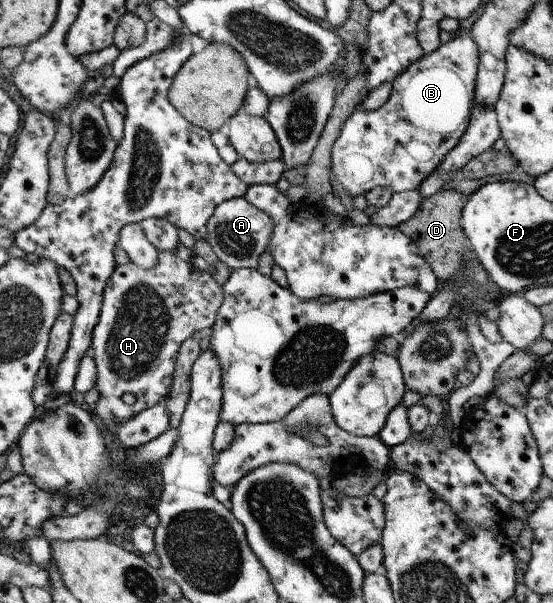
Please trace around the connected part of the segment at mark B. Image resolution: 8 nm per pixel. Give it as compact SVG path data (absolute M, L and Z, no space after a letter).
M463 33L441 45L432 54L425 54L418 62L408 67L392 83L388 103L379 109L359 107L353 111L343 127L330 154L330 171L333 177L355 198L368 194L373 187L389 187L393 192L414 191L425 179L436 172L437 167L460 144L467 133L476 100L476 78L479 74L480 45L473 33Z

